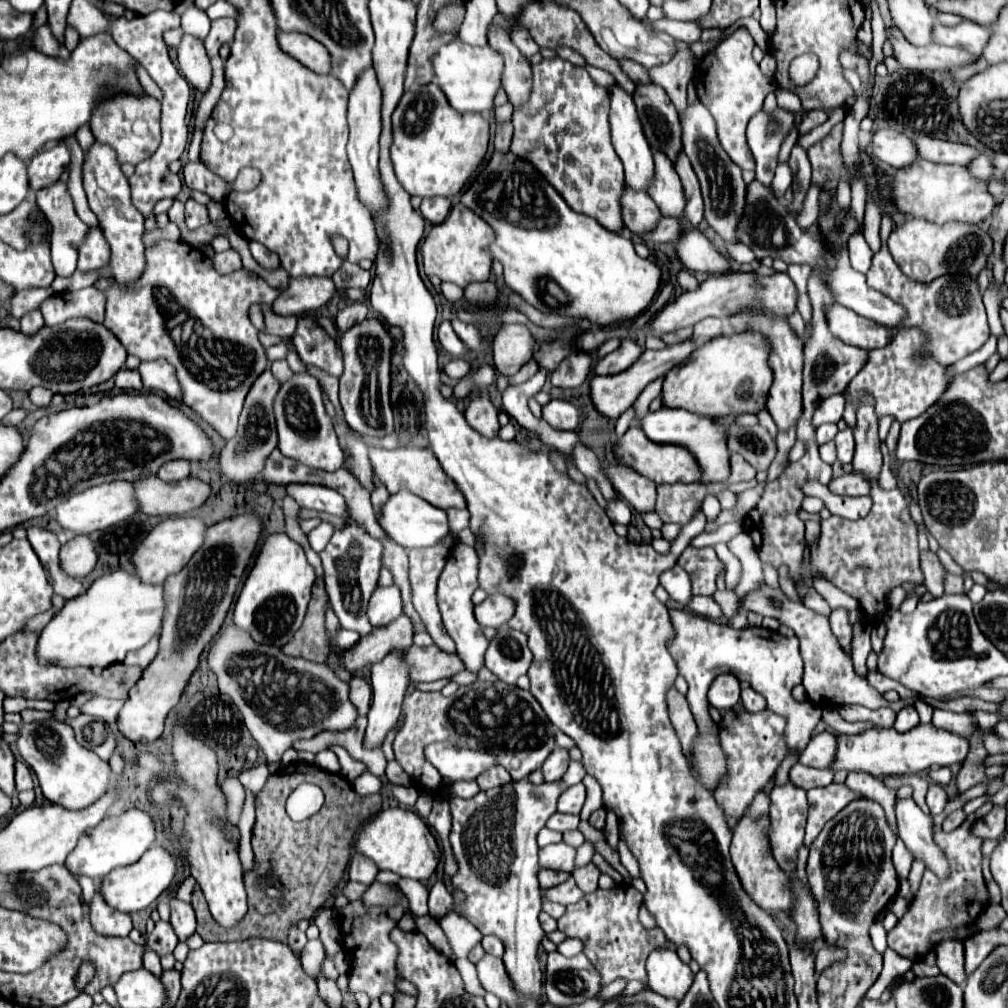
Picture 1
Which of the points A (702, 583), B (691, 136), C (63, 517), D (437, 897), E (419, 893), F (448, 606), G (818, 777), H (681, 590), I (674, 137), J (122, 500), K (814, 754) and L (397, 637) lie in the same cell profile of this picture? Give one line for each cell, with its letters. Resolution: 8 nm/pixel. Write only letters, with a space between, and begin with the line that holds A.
A
B
C J
D
E
F
G
H
I
K
L

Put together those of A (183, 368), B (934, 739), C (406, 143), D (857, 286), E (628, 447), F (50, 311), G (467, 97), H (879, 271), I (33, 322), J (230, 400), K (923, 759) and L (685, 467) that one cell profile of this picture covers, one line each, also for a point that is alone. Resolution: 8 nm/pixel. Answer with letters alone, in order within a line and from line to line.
A J
B K
C
D
E L
F
G
H
I

